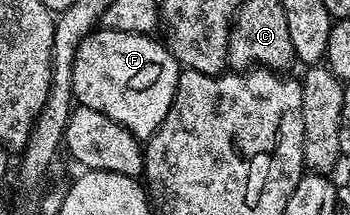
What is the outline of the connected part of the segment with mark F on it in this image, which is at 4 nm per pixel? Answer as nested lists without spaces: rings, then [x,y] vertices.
[[[95,28],[76,48],[76,60],[72,64],[72,88],[77,105],[96,108],[124,128],[128,128],[140,140],[148,140],[160,128],[164,116],[174,99],[178,87],[180,67],[170,55],[169,49],[157,37],[132,32],[116,32]]]

